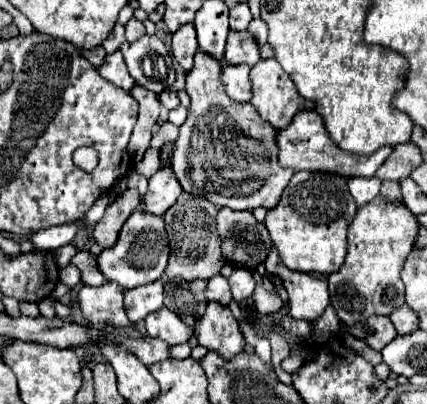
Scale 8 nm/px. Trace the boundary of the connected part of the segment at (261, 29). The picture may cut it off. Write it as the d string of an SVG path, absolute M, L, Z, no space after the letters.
M261 18L251 20L249 26L247 26L247 30L253 34L253 38L257 40L257 46L259 46L259 48L267 44L267 24L265 24Z

